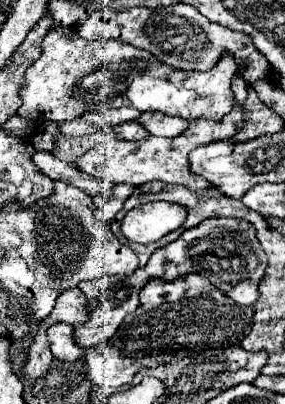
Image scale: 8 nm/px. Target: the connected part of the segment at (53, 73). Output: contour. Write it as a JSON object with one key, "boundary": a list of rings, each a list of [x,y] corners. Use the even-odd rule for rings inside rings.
{"boundary":[[[57,27],[45,35],[41,57],[25,71],[25,85],[19,91],[23,101],[19,115],[35,121],[69,121],[87,111],[135,107],[183,119],[221,119],[235,101],[231,91],[235,71],[237,61],[233,55],[223,55],[209,71],[175,71],[149,51],[123,41],[87,41],[73,27]],[[101,67],[107,67],[115,77],[87,77]]]}

